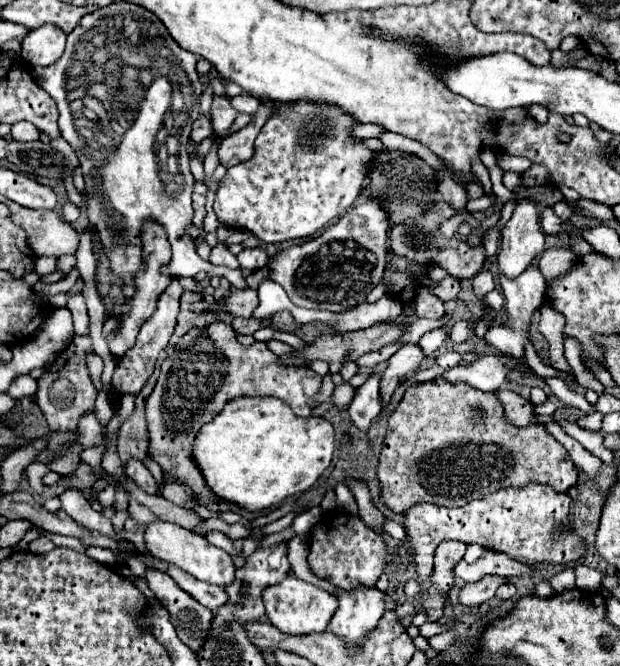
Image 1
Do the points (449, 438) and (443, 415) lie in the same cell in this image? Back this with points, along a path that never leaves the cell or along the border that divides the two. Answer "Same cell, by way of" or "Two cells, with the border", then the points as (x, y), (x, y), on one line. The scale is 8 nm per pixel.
Same cell, by way of (442, 428)

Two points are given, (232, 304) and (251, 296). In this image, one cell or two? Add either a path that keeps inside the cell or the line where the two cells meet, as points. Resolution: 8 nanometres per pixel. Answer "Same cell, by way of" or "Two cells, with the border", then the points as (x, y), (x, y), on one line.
Same cell, by way of (241, 297)

